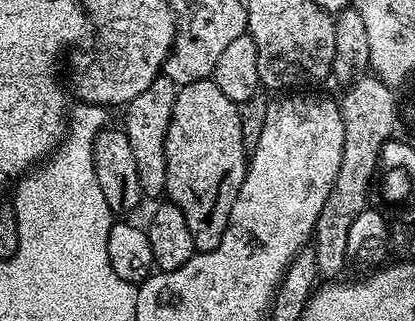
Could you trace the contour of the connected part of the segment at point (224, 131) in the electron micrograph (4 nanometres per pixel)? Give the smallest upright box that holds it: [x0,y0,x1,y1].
[167,78,247,252]

